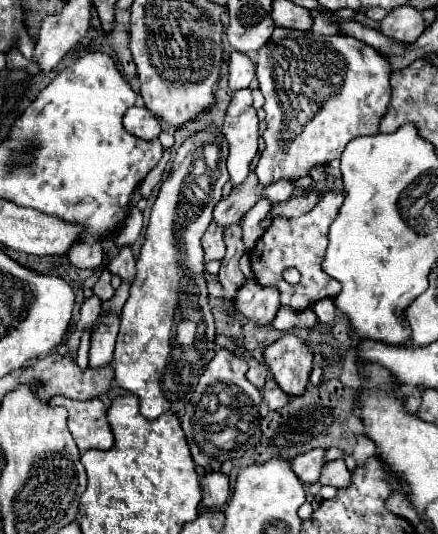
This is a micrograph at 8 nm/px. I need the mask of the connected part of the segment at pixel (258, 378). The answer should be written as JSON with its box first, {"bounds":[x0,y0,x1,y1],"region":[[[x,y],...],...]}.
{"bounds":[243,357,269,389],"region":[[[243,357],[245,361],[247,361],[247,365],[249,365],[249,381],[257,387],[257,389],[261,389],[263,387],[263,383],[267,381],[267,377],[269,377],[269,369],[265,367],[265,365],[261,365],[261,363],[257,363],[253,357]]]}

